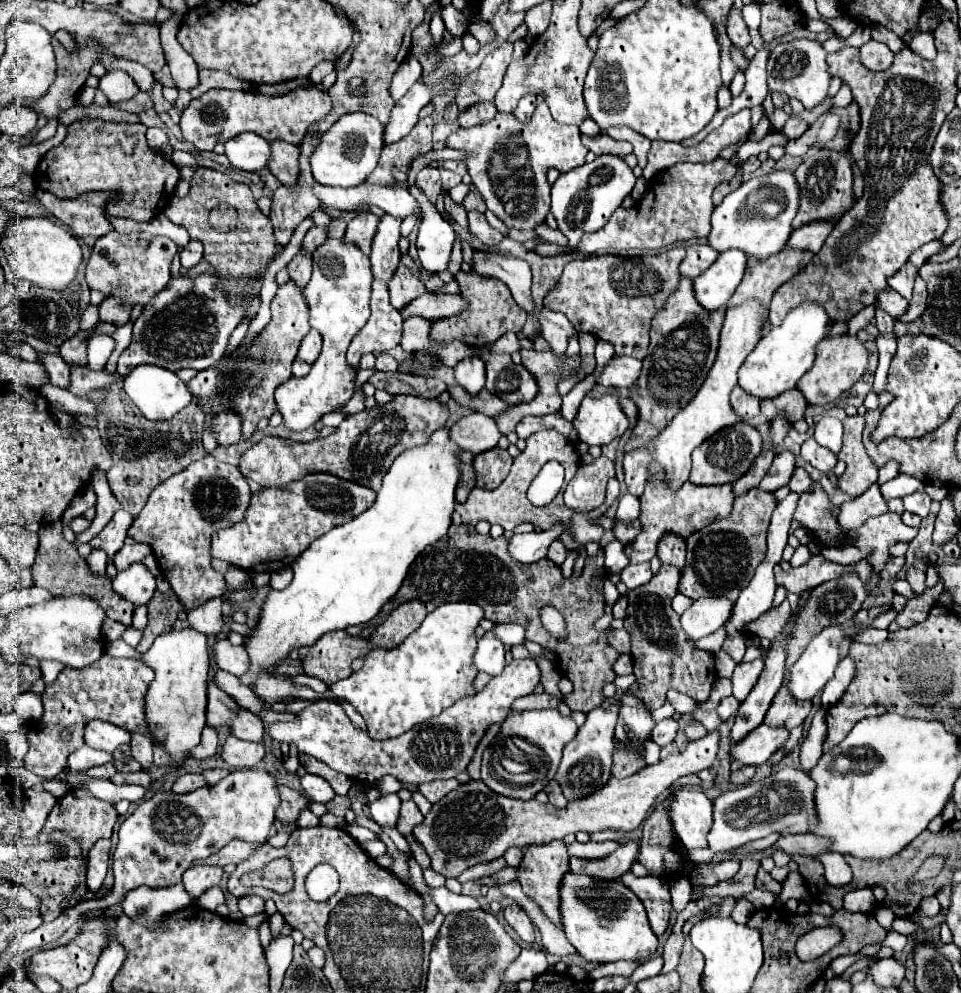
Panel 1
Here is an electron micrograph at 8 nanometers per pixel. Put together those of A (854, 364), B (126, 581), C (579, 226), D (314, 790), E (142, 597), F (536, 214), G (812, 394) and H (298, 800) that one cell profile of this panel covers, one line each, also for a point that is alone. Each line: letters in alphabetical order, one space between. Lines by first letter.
A G
B E
C
D
F
H

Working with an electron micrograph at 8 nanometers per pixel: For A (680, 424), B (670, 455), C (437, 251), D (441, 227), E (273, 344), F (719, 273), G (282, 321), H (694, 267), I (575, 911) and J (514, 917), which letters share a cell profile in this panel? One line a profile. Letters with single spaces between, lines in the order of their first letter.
A B
C D
E G
F
H
I
J

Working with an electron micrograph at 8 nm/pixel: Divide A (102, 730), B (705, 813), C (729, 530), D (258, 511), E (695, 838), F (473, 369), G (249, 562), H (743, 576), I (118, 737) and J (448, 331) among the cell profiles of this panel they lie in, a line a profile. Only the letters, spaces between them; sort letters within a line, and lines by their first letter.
A I
B E
C H
D G
F
J

